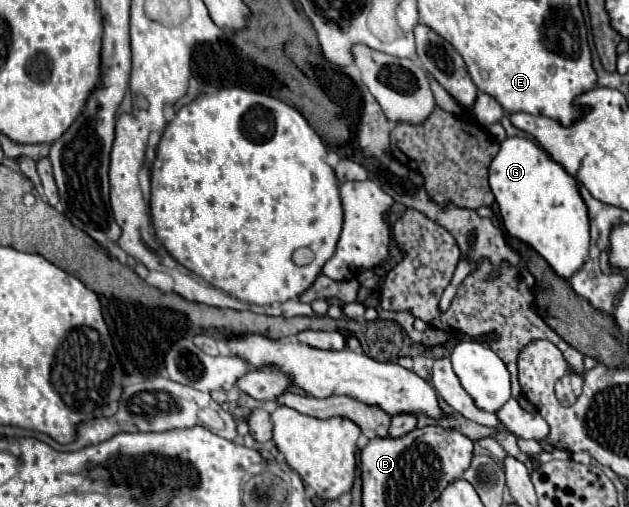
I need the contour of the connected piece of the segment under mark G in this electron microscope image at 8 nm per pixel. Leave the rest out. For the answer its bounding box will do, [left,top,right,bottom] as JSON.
[489,137,589,279]

